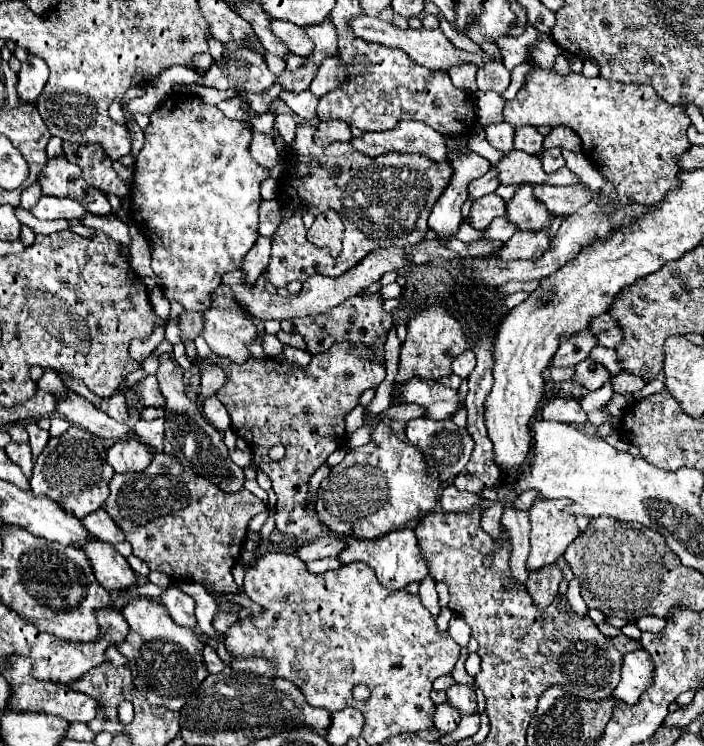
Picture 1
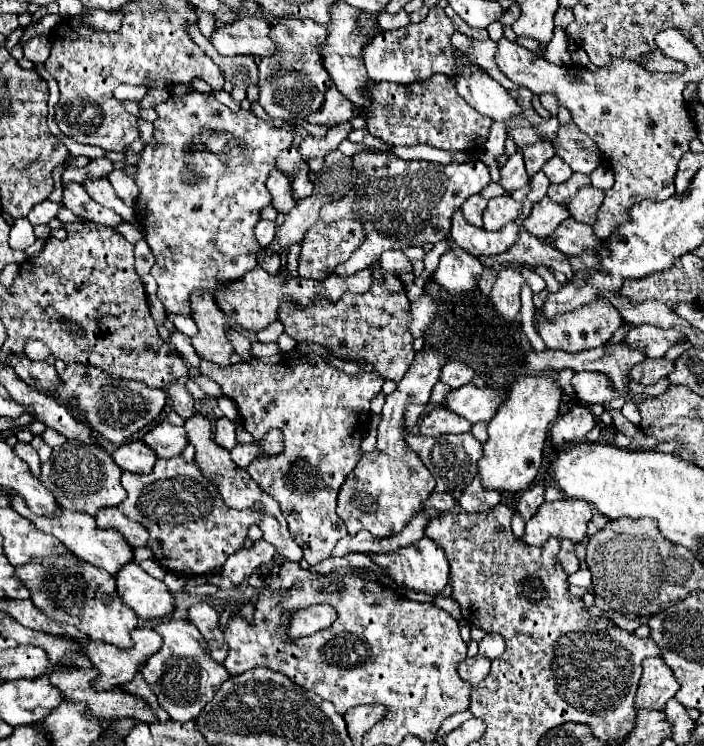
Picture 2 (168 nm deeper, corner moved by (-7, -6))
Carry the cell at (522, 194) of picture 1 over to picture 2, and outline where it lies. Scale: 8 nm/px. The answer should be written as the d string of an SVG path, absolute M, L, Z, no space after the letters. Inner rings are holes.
M568 218L566 222L562 222L560 228L552 236L556 240L554 246L568 256L578 256L586 250L592 254L600 254L600 256L610 254L610 250L606 250L604 242L598 240L598 236L594 234L592 226L582 224L574 218Z

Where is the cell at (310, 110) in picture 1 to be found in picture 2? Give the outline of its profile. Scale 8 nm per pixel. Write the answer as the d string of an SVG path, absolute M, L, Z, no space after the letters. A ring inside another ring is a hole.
M332 86L326 92L326 102L322 104L322 112L316 116L310 116L310 122L334 126L340 122L350 122L352 118L356 118L354 106L346 98L342 98L342 94L338 94L338 90L334 90Z

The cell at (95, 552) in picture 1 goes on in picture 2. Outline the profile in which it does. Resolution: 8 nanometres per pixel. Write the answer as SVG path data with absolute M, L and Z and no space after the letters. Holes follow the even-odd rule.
M138 564L124 566L114 578L122 602L126 602L138 618L160 620L174 612L174 596L166 584L146 574Z

